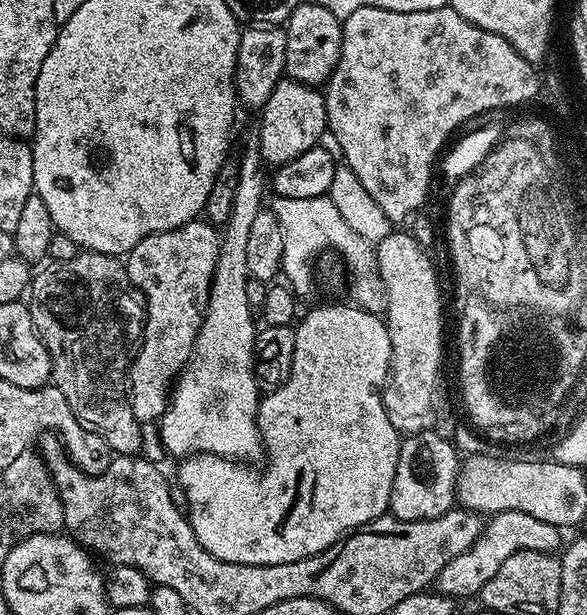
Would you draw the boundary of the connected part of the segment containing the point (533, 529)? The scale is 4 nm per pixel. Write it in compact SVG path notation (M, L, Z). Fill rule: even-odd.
M518 510L495 513L485 523L484 533L470 547L462 550L458 558L442 566L442 570L436 575L435 591L453 598L479 597L482 586L486 586L486 582L494 578L494 573L502 567L502 562L506 562L506 558L510 558L510 554L518 554L518 550L555 553L561 547L560 536L562 536L561 529L556 528L550 522L542 522L539 518L532 517L531 514L522 514Z

